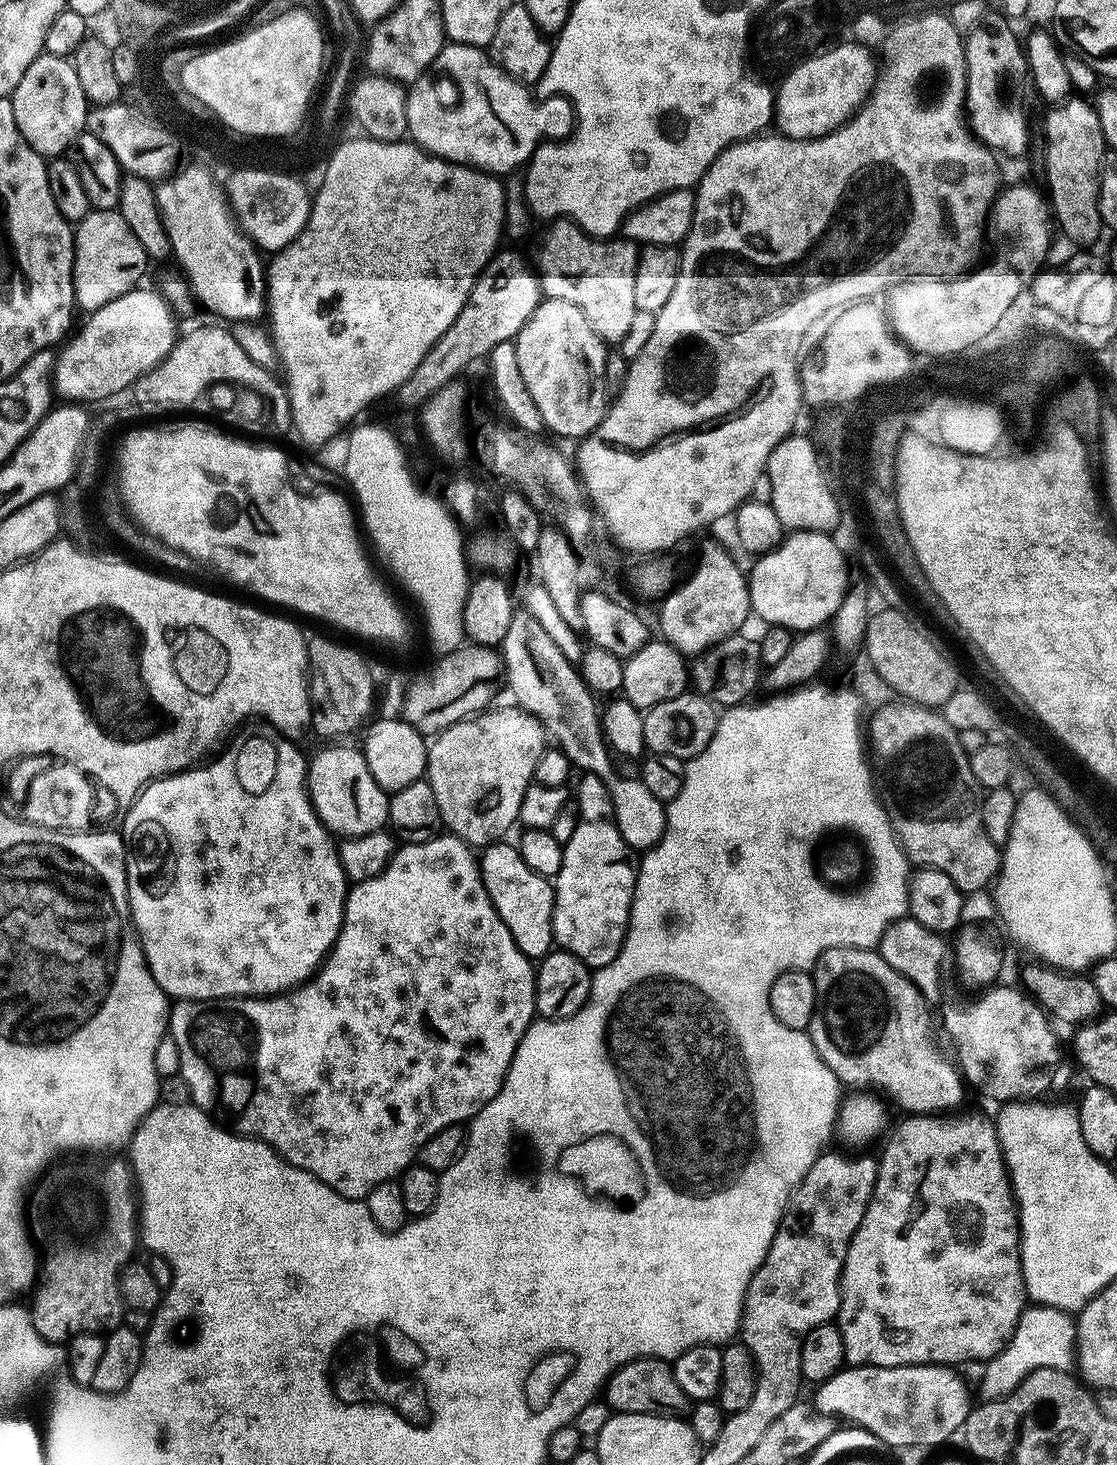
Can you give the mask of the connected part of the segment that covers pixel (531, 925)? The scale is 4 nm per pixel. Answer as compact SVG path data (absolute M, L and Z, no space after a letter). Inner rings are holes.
M508 842L489 844L481 851L484 853L479 853L480 877L486 886L486 894L490 894L494 910L498 910L502 922L506 922L506 930L510 930L517 950L529 960L536 962L554 948L554 884L549 877L534 874L534 870L530 870L530 866L522 862L522 854L515 843L504 843Z

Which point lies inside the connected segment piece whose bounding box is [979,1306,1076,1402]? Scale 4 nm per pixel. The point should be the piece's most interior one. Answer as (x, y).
(1045, 1337)

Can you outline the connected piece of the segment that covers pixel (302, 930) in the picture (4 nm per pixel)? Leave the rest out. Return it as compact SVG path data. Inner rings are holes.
M248 736L233 748L225 747L213 764L205 763L162 776L147 784L133 804L127 805L122 835L126 841L128 908L132 911L132 926L140 937L144 961L169 998L227 1000L234 996L274 996L287 992L316 975L340 933L344 921L344 900L348 897L350 884L342 870L337 841L317 818L312 801L308 799L306 756L304 760L291 739L272 736Z

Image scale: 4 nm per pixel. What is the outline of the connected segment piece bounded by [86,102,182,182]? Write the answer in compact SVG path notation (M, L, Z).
M125 102L96 106L88 113L87 131L93 132L98 139L106 142L125 173L141 176L149 182L160 182L177 171L176 163L182 153L171 143L167 133L159 123L151 124L139 108L132 108Z

